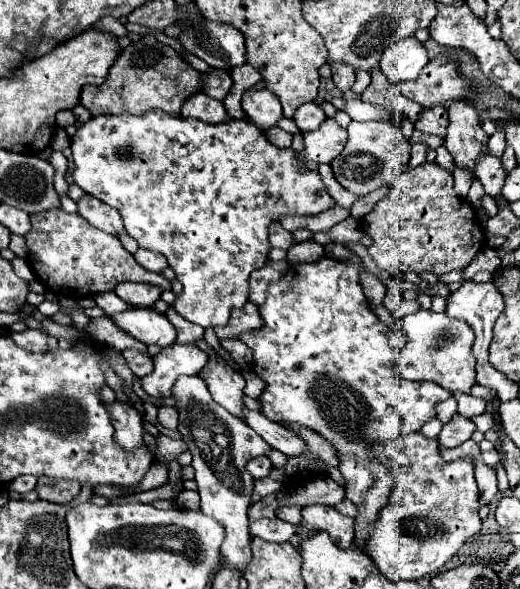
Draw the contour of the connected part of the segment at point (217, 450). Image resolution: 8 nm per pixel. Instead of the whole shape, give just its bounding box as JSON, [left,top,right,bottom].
[171,376,269,572]

